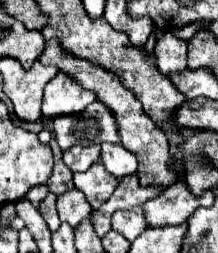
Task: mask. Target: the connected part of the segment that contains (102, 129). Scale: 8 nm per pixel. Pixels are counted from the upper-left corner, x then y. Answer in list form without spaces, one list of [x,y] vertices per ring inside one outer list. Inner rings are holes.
[[[98,100],[86,106],[76,116],[54,116],[52,120],[56,142],[62,150],[74,144],[118,144],[118,130],[112,112]]]

